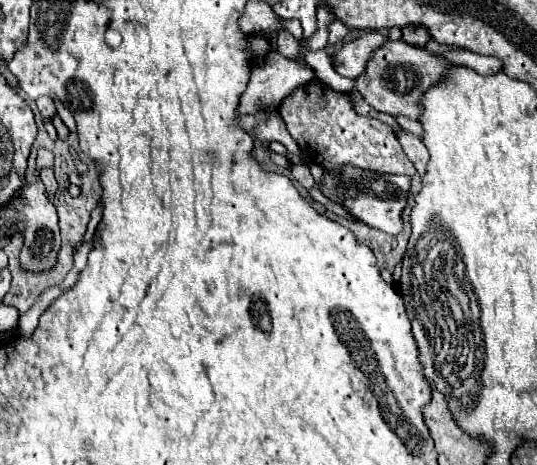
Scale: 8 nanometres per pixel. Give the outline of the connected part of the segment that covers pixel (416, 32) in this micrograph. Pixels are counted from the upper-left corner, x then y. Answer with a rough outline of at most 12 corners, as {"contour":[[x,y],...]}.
{"contour":[[405,26],[407,44],[423,48],[431,40],[423,26]]}

